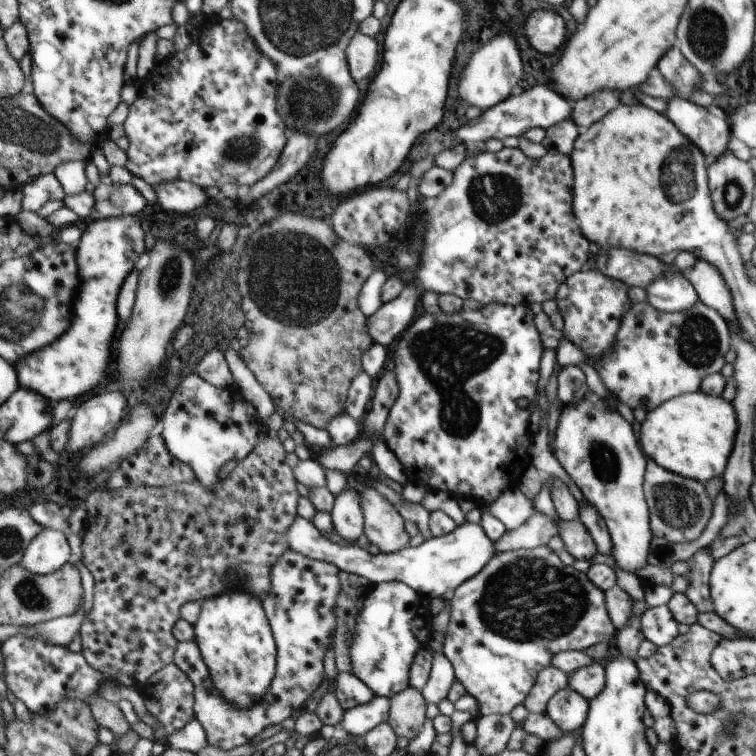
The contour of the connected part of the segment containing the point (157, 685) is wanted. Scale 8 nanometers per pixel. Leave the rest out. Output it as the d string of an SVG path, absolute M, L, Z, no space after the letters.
M172 662L155 674L149 682L144 683L139 691L146 704L146 709L156 721L156 724L152 726L153 742L162 744L168 749L168 736L174 734L174 731L184 728L185 724L195 718L194 685L187 673Z

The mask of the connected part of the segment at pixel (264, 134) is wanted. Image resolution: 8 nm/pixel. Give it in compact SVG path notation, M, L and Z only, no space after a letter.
M218 20L218 22L202 23L197 26L191 26L189 29L191 36L190 45L175 55L166 58L163 61L155 63L154 70L144 78L144 82L139 88L140 94L136 102L129 104L129 113L124 121L125 136L128 137L129 147L126 150L128 160L125 167L132 173L132 176L142 178L150 186L158 186L164 182L174 182L175 180L188 181L204 189L208 186L221 187L223 184L238 184L238 186L252 186L258 180L262 180L268 172L272 171L278 164L282 149L286 146L287 128L284 120L280 118L276 110L276 92L278 92L278 80L276 80L276 66L268 56L264 56L252 36L248 34L246 26L239 20Z

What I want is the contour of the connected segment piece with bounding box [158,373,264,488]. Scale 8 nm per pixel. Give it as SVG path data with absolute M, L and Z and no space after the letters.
M192 373L185 380L182 379L180 386L176 388L170 403L162 414L162 424L158 433L163 437L172 456L176 460L188 464L195 470L195 476L199 482L208 488L218 484L218 471L223 464L230 460L241 461L252 452L257 444L259 434L264 430L260 422L258 410L246 399L236 398L226 388L216 388L197 373Z

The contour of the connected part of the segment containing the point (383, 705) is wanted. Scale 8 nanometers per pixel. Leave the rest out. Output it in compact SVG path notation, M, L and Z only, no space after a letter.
M375 695L370 702L344 711L336 725L338 731L363 737L380 723L386 723L390 716L390 697Z

